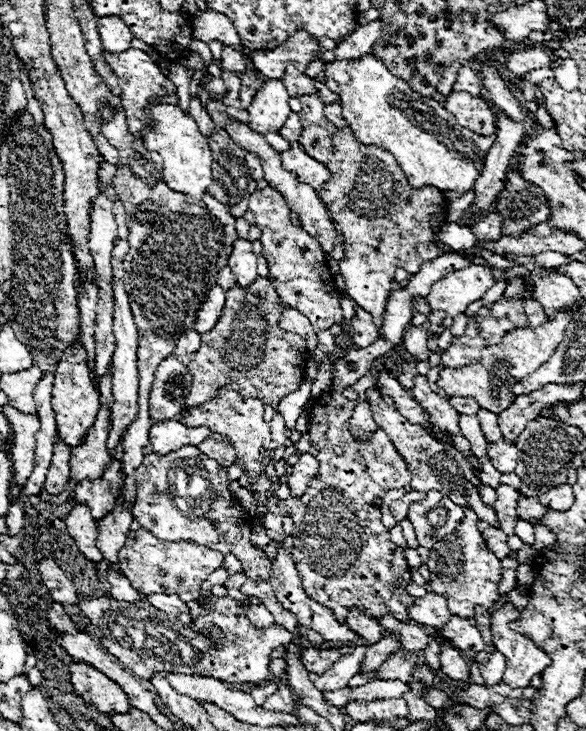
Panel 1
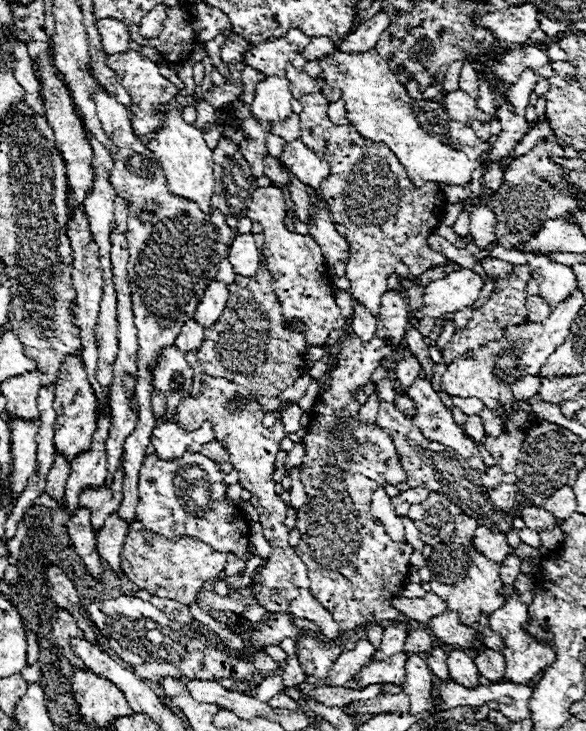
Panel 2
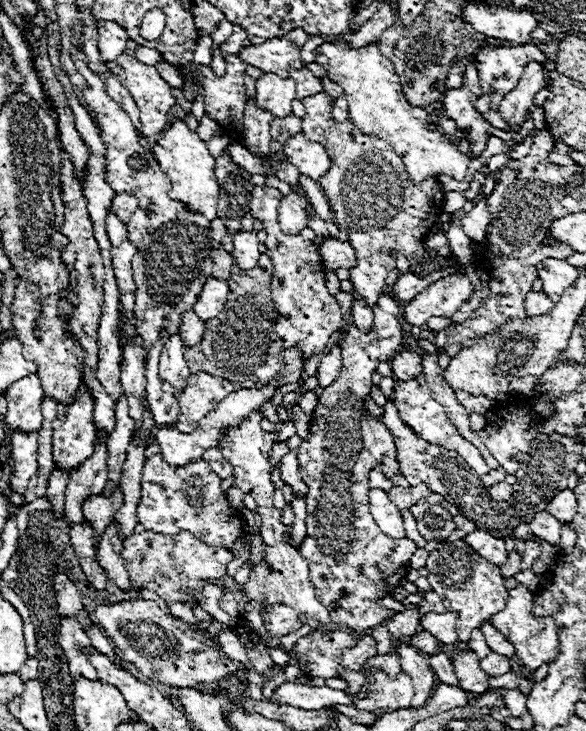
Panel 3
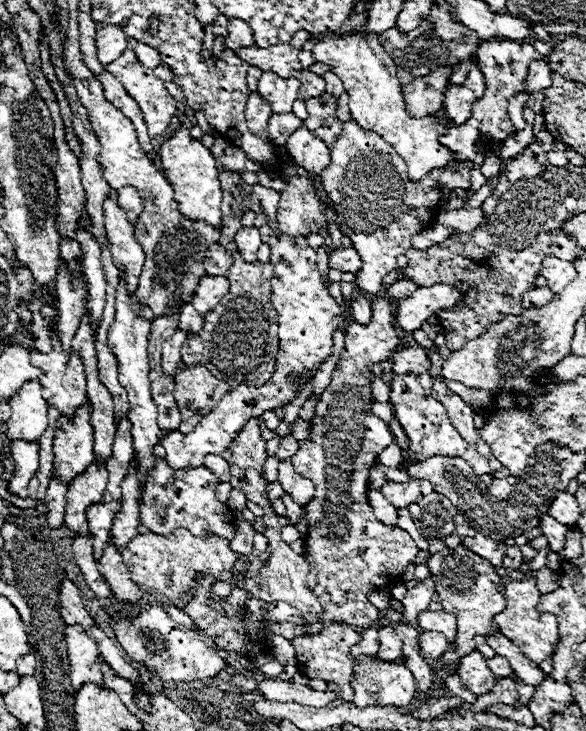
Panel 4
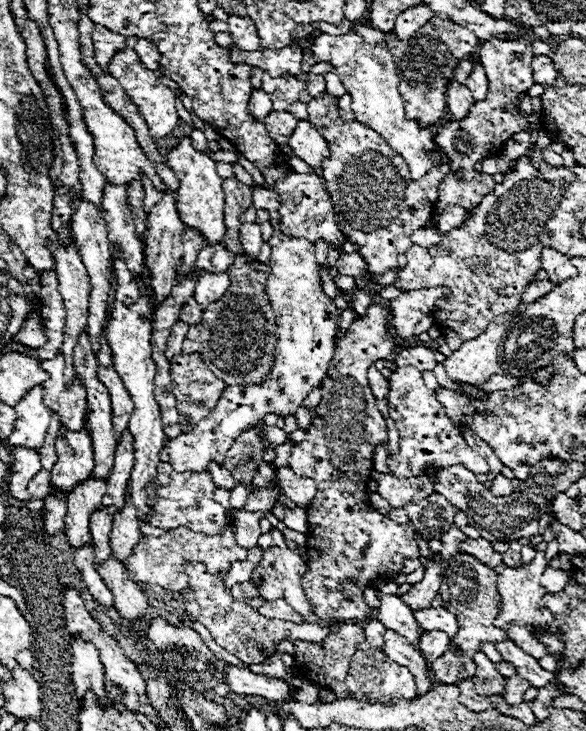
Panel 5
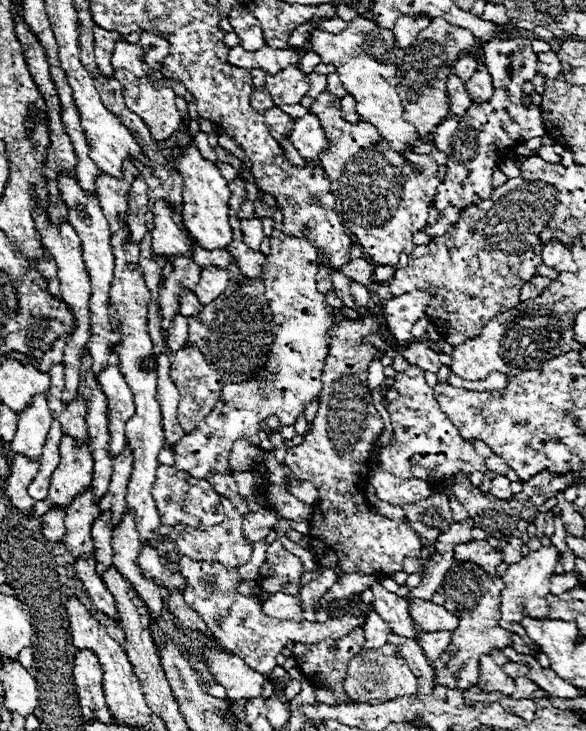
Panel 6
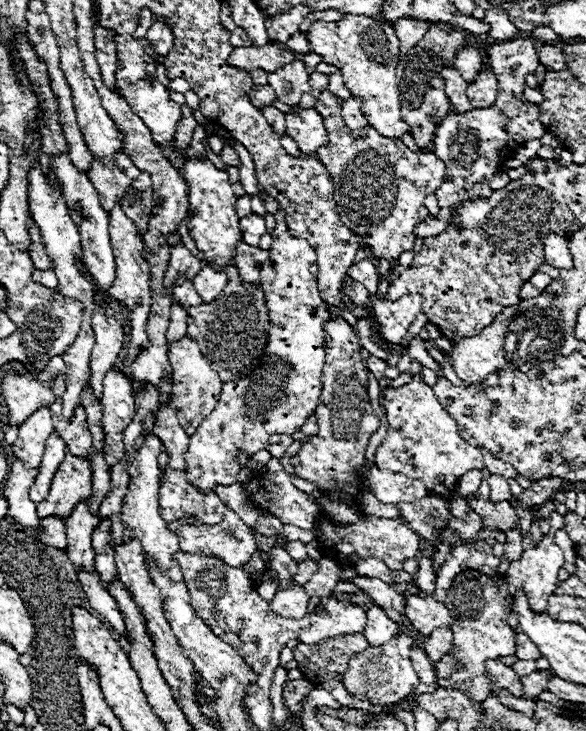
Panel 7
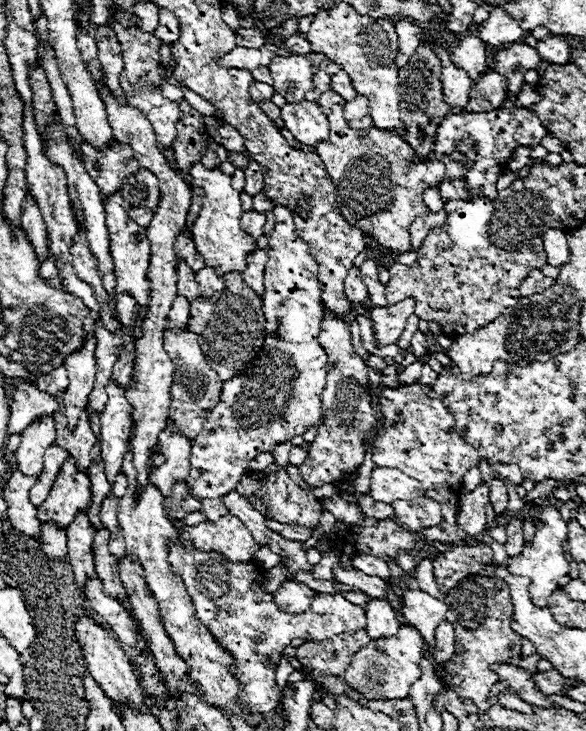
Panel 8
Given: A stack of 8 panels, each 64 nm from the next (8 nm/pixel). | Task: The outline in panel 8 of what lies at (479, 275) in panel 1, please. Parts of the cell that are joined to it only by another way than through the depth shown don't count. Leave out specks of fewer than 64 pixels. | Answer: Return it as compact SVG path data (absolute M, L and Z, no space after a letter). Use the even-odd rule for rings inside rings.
M402 300L392 308L372 308L370 318L374 322L372 328L378 344L394 344L404 332L410 314L414 314L414 300Z

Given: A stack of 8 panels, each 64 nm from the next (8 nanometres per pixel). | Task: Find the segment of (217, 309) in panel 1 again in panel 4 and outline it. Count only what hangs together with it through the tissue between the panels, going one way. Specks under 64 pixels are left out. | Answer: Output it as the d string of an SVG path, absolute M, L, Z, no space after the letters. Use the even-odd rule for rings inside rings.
M206 274L204 278L200 278L196 292L192 296L194 308L202 316L206 316L206 312L212 310L222 300L222 296L228 292L228 288L230 288L230 282L226 276L208 276Z

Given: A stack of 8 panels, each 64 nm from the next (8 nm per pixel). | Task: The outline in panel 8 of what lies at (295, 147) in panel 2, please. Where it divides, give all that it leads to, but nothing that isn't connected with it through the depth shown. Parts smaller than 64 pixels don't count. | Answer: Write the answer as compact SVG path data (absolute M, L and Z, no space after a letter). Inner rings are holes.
M286 102L282 106L284 126L292 132L292 136L304 146L316 146L320 140L328 138L330 126L328 118L318 106L318 102Z

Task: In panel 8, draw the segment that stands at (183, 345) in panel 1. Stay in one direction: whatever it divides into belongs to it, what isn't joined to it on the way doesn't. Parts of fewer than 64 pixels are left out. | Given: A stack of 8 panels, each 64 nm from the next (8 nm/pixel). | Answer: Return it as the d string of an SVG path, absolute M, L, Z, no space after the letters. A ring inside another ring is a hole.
M184 260L178 264L178 294L188 296L190 302L192 302L196 296L200 296L198 284L196 284L196 280L194 280L194 272L192 272L192 268L190 268Z

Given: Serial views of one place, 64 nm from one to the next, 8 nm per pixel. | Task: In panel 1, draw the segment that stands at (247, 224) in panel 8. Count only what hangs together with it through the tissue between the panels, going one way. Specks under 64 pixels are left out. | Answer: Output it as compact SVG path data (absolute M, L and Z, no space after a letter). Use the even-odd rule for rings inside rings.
M238 238L232 244L232 254L228 258L228 266L232 268L236 282L240 286L244 284L252 284L258 276L258 268L256 268L256 254L252 252L252 242Z

